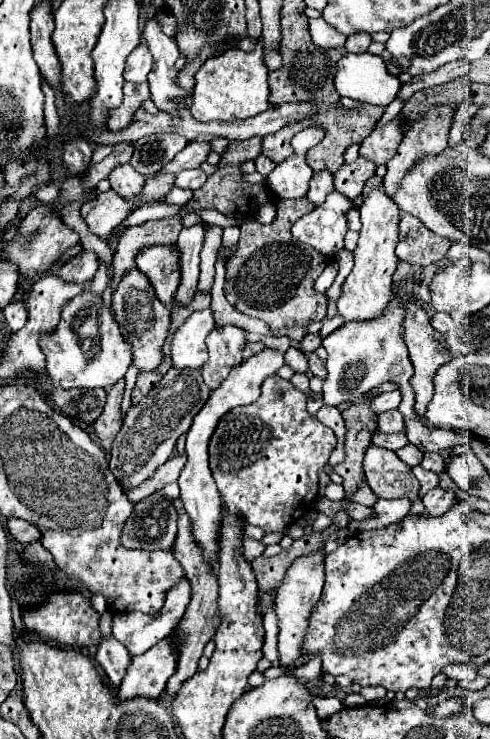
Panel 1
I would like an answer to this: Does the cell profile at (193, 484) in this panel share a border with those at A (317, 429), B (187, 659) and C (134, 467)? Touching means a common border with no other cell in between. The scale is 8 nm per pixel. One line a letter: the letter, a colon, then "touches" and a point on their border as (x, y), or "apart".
A: touches (216, 428)
B: touches (193, 535)
C: touches (199, 410)

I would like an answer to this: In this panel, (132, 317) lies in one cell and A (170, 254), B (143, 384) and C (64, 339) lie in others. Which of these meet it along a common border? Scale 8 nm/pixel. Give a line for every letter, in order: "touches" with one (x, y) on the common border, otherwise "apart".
A: touches (153, 287)
B: touches (155, 365)
C: touches (123, 333)

